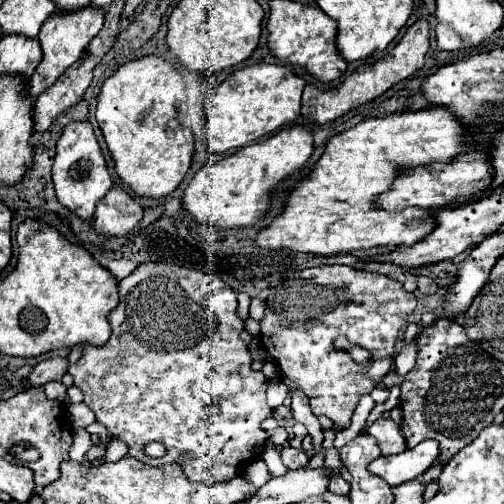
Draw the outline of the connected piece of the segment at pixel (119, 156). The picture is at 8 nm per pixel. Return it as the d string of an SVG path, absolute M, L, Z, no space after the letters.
M145 56L121 66L111 78L107 78L97 96L97 122L115 162L115 170L123 184L127 184L137 196L143 198L165 198L169 196L183 180L191 168L194 154L195 118L197 112L203 112L203 131L206 116L201 99L185 95L183 76L163 58Z

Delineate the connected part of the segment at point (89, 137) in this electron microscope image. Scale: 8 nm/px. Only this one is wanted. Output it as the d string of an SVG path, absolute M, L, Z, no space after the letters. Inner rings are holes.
M69 122L57 142L57 154L51 168L51 178L55 184L57 200L77 214L81 220L93 220L95 218L95 206L111 190L113 182L107 172L105 158L99 150L97 138L93 134L93 128L89 122Z

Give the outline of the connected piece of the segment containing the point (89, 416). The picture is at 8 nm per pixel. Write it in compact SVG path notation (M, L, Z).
M71 404L67 408L67 418L69 426L74 430L87 428L89 424L95 422L95 414L87 404Z

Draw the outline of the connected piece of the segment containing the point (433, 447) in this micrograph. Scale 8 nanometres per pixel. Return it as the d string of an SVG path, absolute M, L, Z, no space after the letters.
M423 440L415 448L407 448L395 456L381 456L369 464L369 470L381 476L389 486L399 486L423 474L439 456L439 442Z

